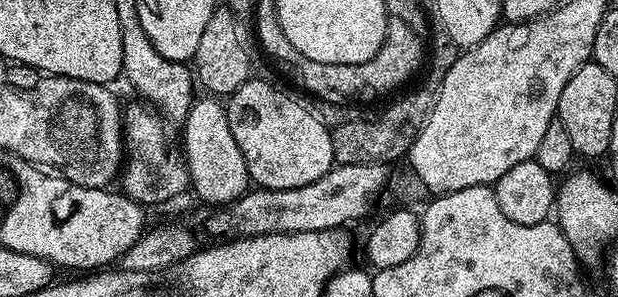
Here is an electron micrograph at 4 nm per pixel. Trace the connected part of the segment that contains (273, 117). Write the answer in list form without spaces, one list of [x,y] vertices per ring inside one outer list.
[[[250,79],[238,87],[226,101],[230,131],[238,142],[238,147],[246,159],[249,178],[261,189],[289,189],[306,187],[314,179],[322,179],[334,164],[334,147],[329,126],[325,125],[311,108],[299,105],[292,97],[287,97],[280,89],[271,85],[271,80]]]

